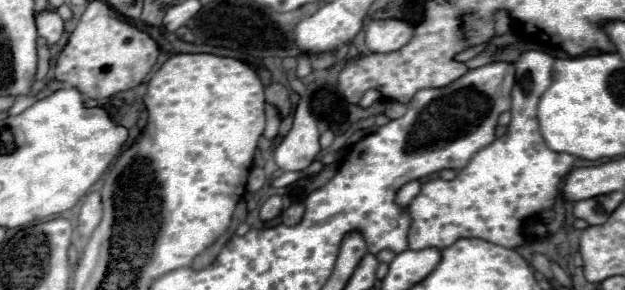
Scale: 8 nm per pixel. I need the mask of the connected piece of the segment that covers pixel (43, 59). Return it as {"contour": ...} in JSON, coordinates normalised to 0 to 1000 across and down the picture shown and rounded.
{"contour":[[[64,131],[61,138],[61,248],[58,248],[58,276],[70,276],[80,234],[80,179],[74,145]]]}

